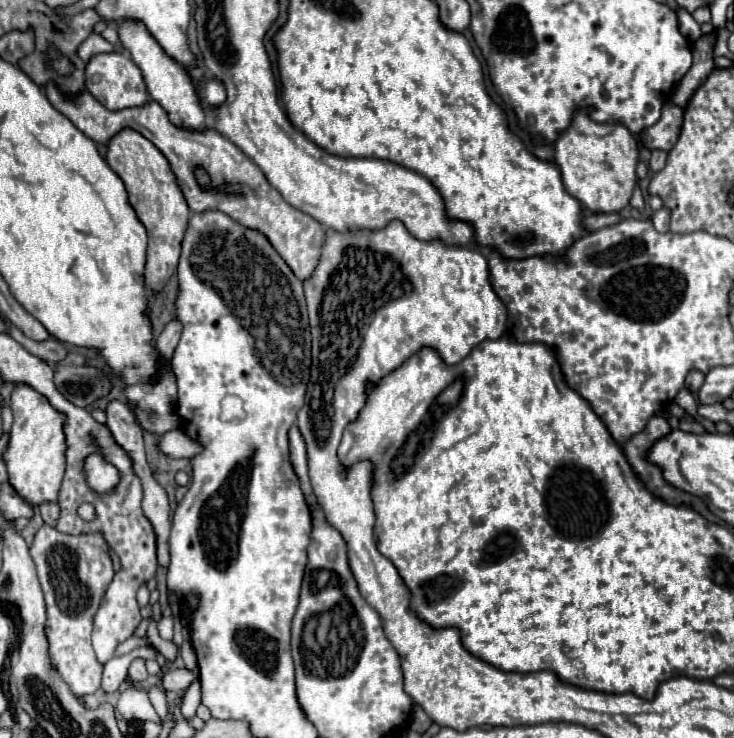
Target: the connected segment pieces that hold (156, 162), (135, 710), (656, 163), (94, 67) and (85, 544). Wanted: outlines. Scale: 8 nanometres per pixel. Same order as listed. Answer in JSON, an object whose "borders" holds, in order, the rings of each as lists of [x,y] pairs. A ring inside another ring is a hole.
{"borders":[[[[123,128],[109,140],[107,162],[123,178],[129,192],[129,202],[131,206],[135,206],[135,212],[139,214],[141,222],[147,228],[147,236],[149,236],[147,270],[145,270],[147,290],[161,290],[177,268],[181,242],[191,216],[187,200],[177,184],[169,160],[161,154],[161,150],[151,140],[147,140],[143,134],[139,134],[133,128]]],[[[131,688],[131,690],[121,694],[119,704],[117,704],[117,712],[127,722],[131,722],[131,720],[159,722],[159,716],[157,716],[155,708],[151,706],[151,702],[147,698],[147,692],[145,690],[137,690],[137,688]]],[[[653,150],[653,152],[651,152],[651,160],[649,160],[649,168],[651,168],[653,172],[659,172],[659,170],[665,168],[665,160],[667,160],[667,152],[663,152],[663,150]]],[[[123,52],[95,54],[85,66],[85,88],[109,110],[141,106],[147,102],[147,88],[137,64]]],[[[45,524],[35,534],[29,552],[37,566],[39,582],[45,594],[51,658],[55,666],[59,666],[59,674],[63,674],[63,680],[75,696],[93,694],[99,690],[103,666],[97,662],[91,646],[91,618],[99,608],[107,582],[115,574],[107,554],[107,542],[101,534],[71,536]]]]}

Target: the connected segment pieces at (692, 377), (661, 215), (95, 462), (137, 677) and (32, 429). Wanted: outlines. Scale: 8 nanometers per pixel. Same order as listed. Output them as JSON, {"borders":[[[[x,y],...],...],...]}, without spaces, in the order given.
{"borders":[[[[691,370],[691,372],[687,374],[687,378],[685,378],[685,386],[687,386],[691,392],[697,392],[697,390],[701,388],[703,380],[705,380],[705,374],[703,374],[703,372]]],[[[661,208],[651,216],[651,222],[657,232],[669,232],[669,210]]],[[[93,452],[83,460],[83,474],[87,486],[101,496],[115,492],[121,480],[121,472],[101,452]]],[[[135,660],[131,666],[129,666],[129,680],[139,684],[147,678],[147,670],[145,670],[145,662],[143,660]]],[[[15,386],[11,394],[11,410],[15,420],[13,420],[9,444],[3,452],[9,484],[33,508],[39,508],[45,502],[55,502],[63,480],[63,420],[65,418],[47,402],[47,398],[31,390],[31,386]]]]}

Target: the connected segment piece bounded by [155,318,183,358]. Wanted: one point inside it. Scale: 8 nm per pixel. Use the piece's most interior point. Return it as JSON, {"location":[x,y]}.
{"location":[166,343]}

